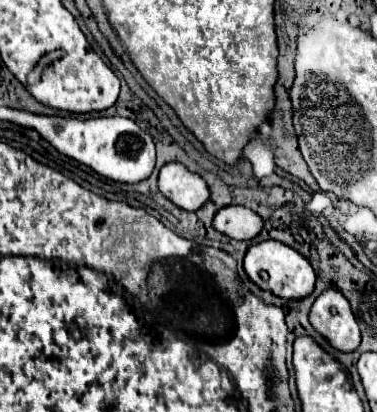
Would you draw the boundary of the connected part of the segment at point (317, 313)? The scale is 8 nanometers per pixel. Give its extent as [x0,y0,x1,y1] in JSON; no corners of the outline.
[309,289,361,351]

